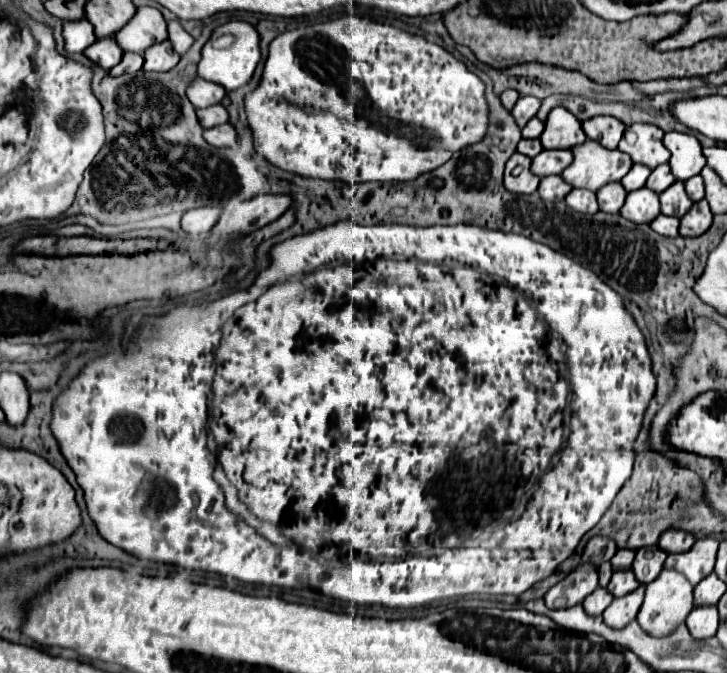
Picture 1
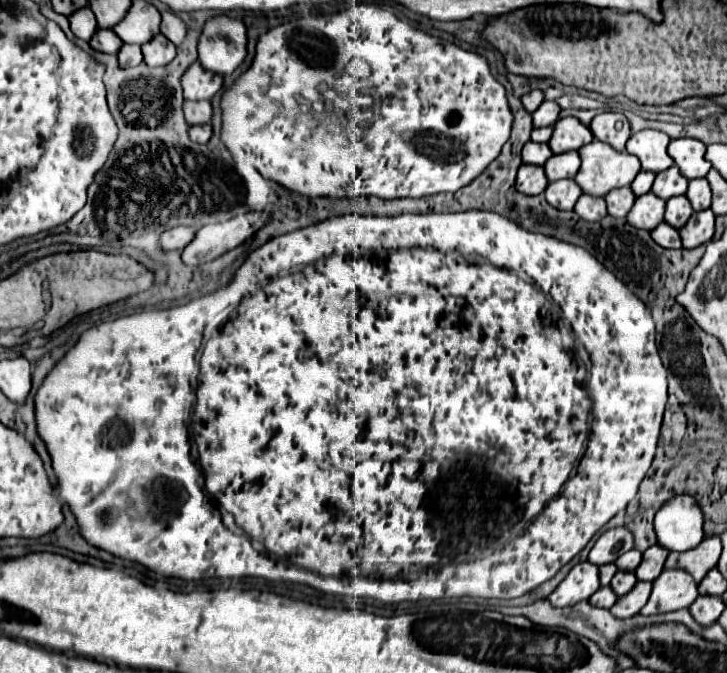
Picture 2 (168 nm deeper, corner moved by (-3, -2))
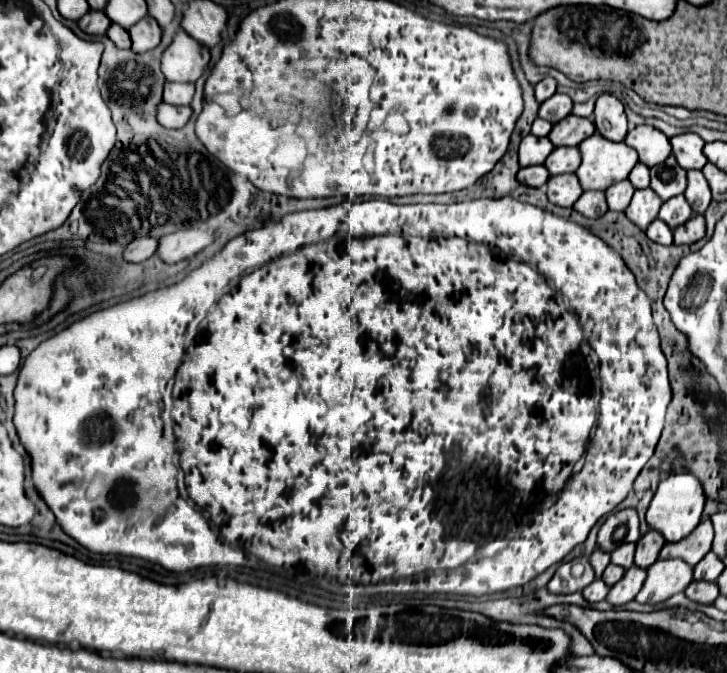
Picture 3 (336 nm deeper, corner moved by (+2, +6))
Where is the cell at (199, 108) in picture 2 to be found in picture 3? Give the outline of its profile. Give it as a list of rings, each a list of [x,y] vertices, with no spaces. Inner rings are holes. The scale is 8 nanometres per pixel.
[[[166,82],[164,86],[164,102],[174,106],[190,106],[194,96],[194,84],[178,84]]]

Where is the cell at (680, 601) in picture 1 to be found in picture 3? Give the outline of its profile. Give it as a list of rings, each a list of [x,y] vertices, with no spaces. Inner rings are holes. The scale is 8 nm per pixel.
[[[656,560],[648,568],[648,578],[636,596],[640,604],[658,604],[668,600],[672,594],[684,592],[692,582],[692,566],[684,560]]]

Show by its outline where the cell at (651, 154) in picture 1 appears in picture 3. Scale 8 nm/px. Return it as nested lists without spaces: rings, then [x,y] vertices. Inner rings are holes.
[[[636,126],[626,134],[626,144],[638,152],[638,158],[646,166],[656,166],[670,156],[670,142],[664,132],[654,126]]]

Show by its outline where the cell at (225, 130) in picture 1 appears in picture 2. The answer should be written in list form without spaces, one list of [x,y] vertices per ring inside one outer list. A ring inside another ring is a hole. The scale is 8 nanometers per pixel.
[[[197,124],[189,126],[189,138],[197,144],[205,144],[211,138],[211,126],[209,124]]]

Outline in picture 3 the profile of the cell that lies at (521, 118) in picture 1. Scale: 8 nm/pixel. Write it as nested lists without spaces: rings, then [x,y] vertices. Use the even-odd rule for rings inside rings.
[[[556,92],[554,96],[550,96],[548,100],[544,100],[544,102],[540,104],[538,116],[544,118],[544,120],[548,120],[548,122],[552,122],[552,124],[556,124],[556,122],[562,120],[564,116],[568,116],[570,110],[572,110],[572,100],[570,100],[570,96]]]

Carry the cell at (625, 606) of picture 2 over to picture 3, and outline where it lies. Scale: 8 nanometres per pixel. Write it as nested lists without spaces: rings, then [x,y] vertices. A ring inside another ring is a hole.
[[[638,566],[628,568],[626,574],[624,574],[624,578],[610,588],[610,594],[606,596],[606,600],[612,606],[624,606],[626,602],[630,602],[630,600],[636,598],[636,594],[640,592],[644,580],[646,580],[646,570],[642,570]]]

